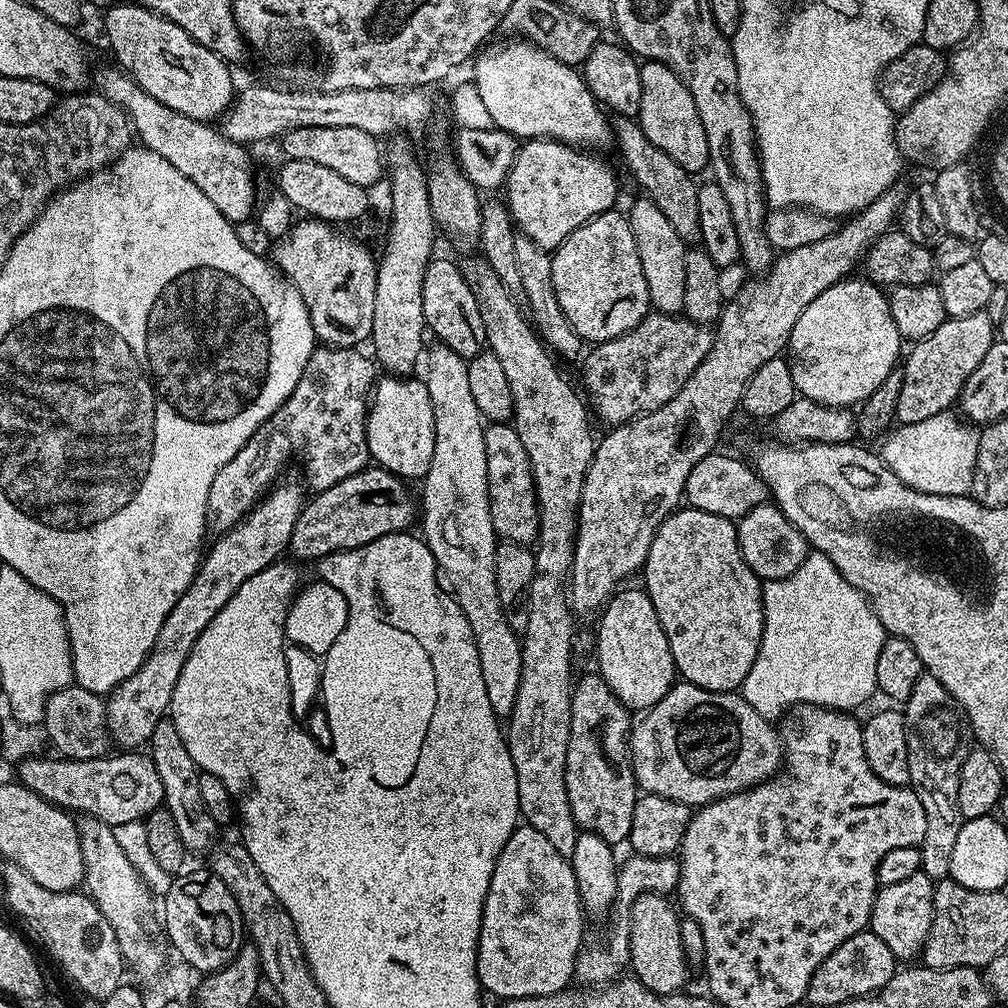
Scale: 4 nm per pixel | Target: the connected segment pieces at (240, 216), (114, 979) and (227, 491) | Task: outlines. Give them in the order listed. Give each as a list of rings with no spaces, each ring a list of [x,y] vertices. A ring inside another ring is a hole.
[[[116,66],[111,67],[102,69],[97,76],[95,73],[95,87],[100,95],[123,108],[139,143],[154,150],[154,154],[162,154],[162,158],[166,158],[174,170],[186,174],[186,178],[190,178],[190,182],[194,182],[194,186],[198,186],[198,190],[202,190],[202,194],[206,194],[206,198],[218,206],[227,220],[239,222],[249,219],[258,204],[256,180],[251,172],[254,161],[249,149],[226,138],[223,131],[216,129],[215,132],[211,123],[186,118],[186,114],[178,114],[178,110],[162,106],[158,98],[150,98],[150,94],[146,94],[127,72]]]
[[[5,863],[4,896],[8,904],[40,935],[44,948],[64,967],[64,972],[96,1002],[104,1001],[117,990],[126,976],[126,965],[118,950],[110,922],[98,910],[91,896],[80,890],[55,892],[38,886],[26,870],[16,864]]]
[[[315,348],[306,362],[306,370],[302,370],[302,378],[298,378],[298,386],[294,386],[294,394],[290,394],[290,398],[282,402],[279,410],[249,438],[246,446],[242,446],[242,450],[238,450],[238,454],[234,454],[234,458],[230,458],[230,462],[226,462],[226,466],[222,466],[222,470],[218,470],[218,475],[214,477],[206,506],[208,528],[211,531],[216,531],[216,534],[229,532],[237,522],[243,520],[251,512],[252,507],[259,504],[269,489],[281,479],[280,471],[287,466],[288,459],[295,452],[300,452],[301,458],[304,459],[304,472],[308,475],[306,484],[313,493],[326,490],[330,486],[338,486],[342,478],[350,478],[369,467],[366,418],[370,393],[378,379],[378,368],[369,357],[368,360],[356,348]]]

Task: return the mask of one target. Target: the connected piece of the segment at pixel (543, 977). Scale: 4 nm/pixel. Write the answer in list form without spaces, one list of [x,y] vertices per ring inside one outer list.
[[[527,826],[516,827],[515,830],[508,833],[506,846],[502,846],[499,854],[494,857],[490,886],[484,893],[482,926],[478,930],[476,937],[476,979],[479,987],[485,992],[494,994],[501,1001],[516,998],[530,998],[531,996],[546,994],[558,994],[564,991],[565,988],[573,983],[576,974],[576,959],[580,953],[580,946],[586,939],[584,919],[586,919],[586,913],[584,911],[584,905],[580,902],[578,882],[574,878],[574,870],[572,869],[569,857],[558,854],[558,850],[554,850],[554,845],[544,835],[538,834],[538,830]]]

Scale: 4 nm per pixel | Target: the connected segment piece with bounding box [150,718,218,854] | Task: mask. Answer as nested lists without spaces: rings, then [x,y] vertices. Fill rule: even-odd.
[[[171,719],[160,720],[158,726],[154,726],[154,734],[150,741],[150,755],[154,762],[154,770],[158,770],[158,778],[162,778],[163,807],[170,810],[170,818],[174,818],[174,823],[178,825],[178,835],[182,837],[184,848],[190,854],[211,853],[218,825],[202,806],[202,794],[198,787],[200,772],[196,760],[190,758],[190,750],[186,750],[186,745],[182,742],[182,734],[174,730]]]

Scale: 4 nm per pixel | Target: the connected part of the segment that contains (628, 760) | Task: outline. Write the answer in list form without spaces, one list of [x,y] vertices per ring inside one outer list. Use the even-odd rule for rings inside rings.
[[[599,674],[584,676],[575,681],[570,710],[570,742],[566,750],[566,794],[570,798],[570,810],[577,828],[598,834],[606,843],[623,845],[630,834],[630,822],[634,822],[634,806],[638,795],[636,776],[632,773],[632,757],[628,755],[628,737],[634,723],[633,713],[606,686]]]

